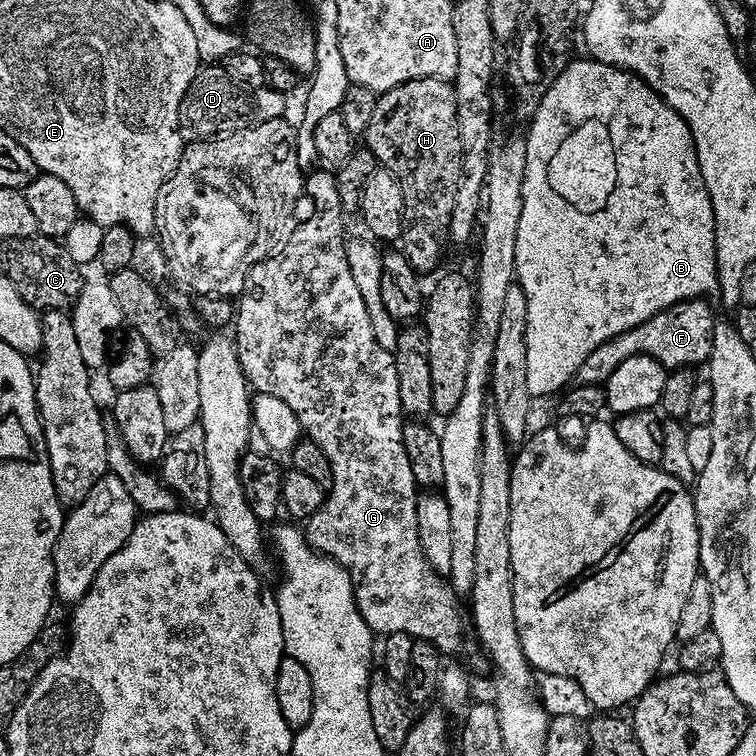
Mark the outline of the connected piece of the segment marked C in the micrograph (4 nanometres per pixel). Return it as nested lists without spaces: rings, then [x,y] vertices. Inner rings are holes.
[[[28,236],[25,239],[13,240],[9,243],[8,269],[6,275],[19,296],[37,311],[46,309],[69,309],[77,300],[85,286],[81,265],[74,262],[63,241],[51,236]]]

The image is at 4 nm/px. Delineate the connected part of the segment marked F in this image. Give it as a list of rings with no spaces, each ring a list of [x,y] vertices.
[[[704,298],[683,300],[646,318],[646,322],[602,342],[602,346],[590,350],[586,362],[578,366],[575,383],[603,385],[604,381],[610,378],[610,374],[614,374],[614,370],[618,370],[618,366],[631,356],[649,356],[669,370],[703,365],[712,353],[712,345],[718,336],[716,312],[708,303]]]

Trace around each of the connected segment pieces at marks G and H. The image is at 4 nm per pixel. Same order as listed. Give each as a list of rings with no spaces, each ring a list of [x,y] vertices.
[[[313,171],[306,180],[306,192],[316,203],[317,212],[309,220],[301,219],[293,227],[290,235],[262,260],[255,261],[243,273],[244,289],[240,291],[238,303],[235,305],[234,339],[236,342],[236,357],[242,366],[244,376],[256,392],[265,392],[280,398],[294,410],[301,422],[307,439],[318,442],[322,450],[334,454],[334,479],[330,485],[324,505],[306,522],[308,545],[323,556],[328,556],[338,562],[350,574],[352,592],[356,596],[356,605],[366,622],[366,626],[376,634],[390,632],[405,632],[416,640],[429,640],[441,654],[456,652],[464,644],[464,616],[460,613],[461,597],[452,588],[451,583],[441,573],[428,567],[426,554],[422,554],[422,542],[418,542],[418,510],[416,498],[418,487],[414,473],[407,458],[406,446],[403,445],[403,426],[406,423],[406,413],[400,407],[398,398],[398,370],[396,357],[389,349],[378,346],[378,338],[374,338],[374,326],[370,326],[370,314],[366,314],[366,302],[362,302],[362,294],[354,282],[354,274],[350,272],[348,261],[348,246],[344,236],[344,220],[346,213],[340,205],[340,194],[336,189],[336,178],[331,171]]]
[[[418,78],[394,86],[389,92],[376,97],[374,114],[362,133],[363,143],[371,150],[377,165],[390,170],[398,178],[404,195],[404,235],[402,251],[410,267],[425,274],[440,264],[444,247],[449,247],[448,227],[454,210],[454,196],[458,194],[458,178],[462,170],[462,142],[458,138],[458,110],[456,90],[447,80]]]

